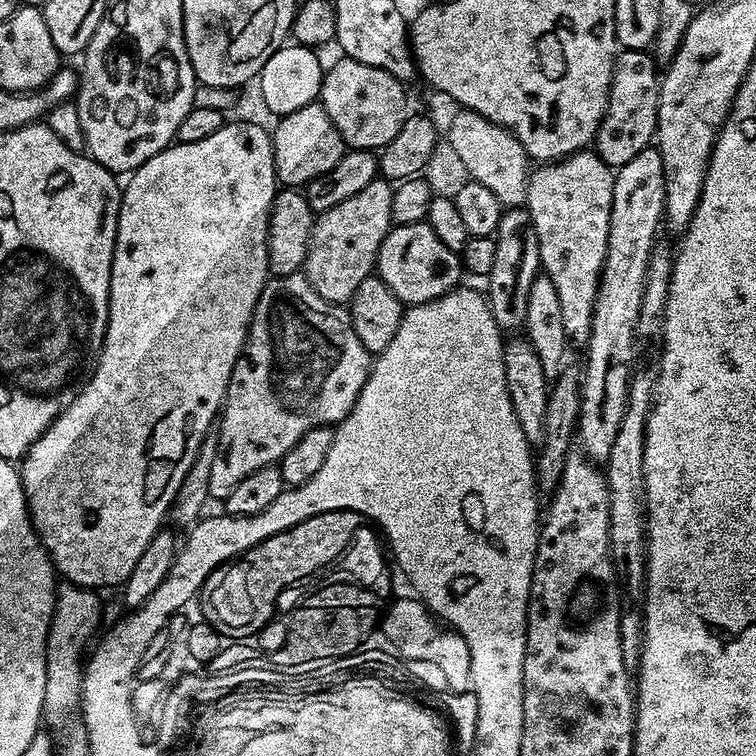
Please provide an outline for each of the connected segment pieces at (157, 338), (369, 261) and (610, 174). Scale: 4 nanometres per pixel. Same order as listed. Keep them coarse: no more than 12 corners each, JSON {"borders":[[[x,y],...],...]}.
{"borders":[[[269,129],[127,177],[96,369],[19,465],[123,585],[270,279]],[[378,178],[313,219],[302,275],[347,305],[393,227]],[[541,163],[526,209],[565,334],[590,338],[615,171]]]}

